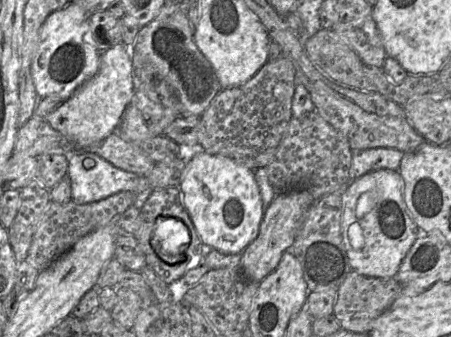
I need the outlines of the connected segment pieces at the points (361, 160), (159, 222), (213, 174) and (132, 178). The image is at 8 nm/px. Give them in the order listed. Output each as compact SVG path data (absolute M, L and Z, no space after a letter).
M393 148L353 150L351 180L379 169L399 170L404 152Z
M173 217L156 219L151 245L156 254L167 263L177 263L185 256L190 242L188 228Z
M200 151L188 160L178 188L184 208L209 249L241 253L258 235L263 201L252 169L230 158Z
M76 152L68 160L67 177L71 184L71 199L77 204L96 202L119 192L131 191L135 194L132 206L140 210L153 190L145 176L117 168L94 152Z

